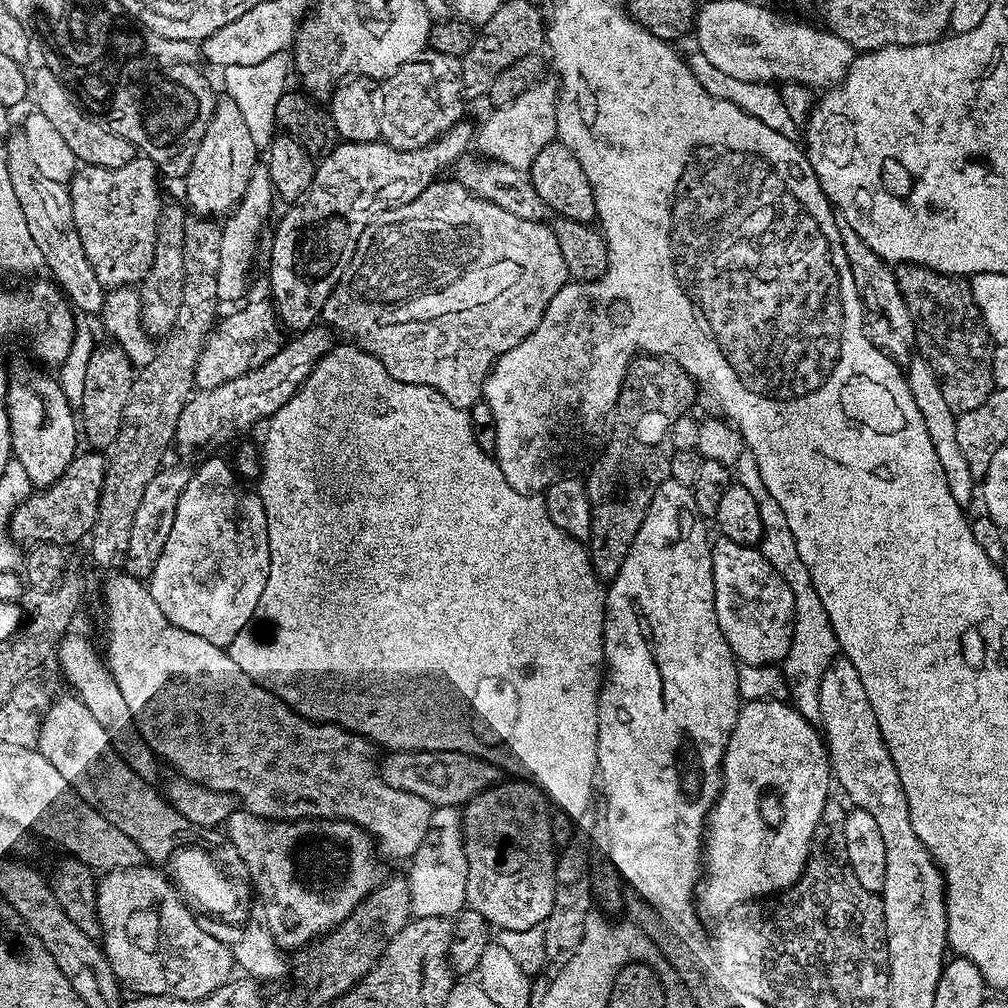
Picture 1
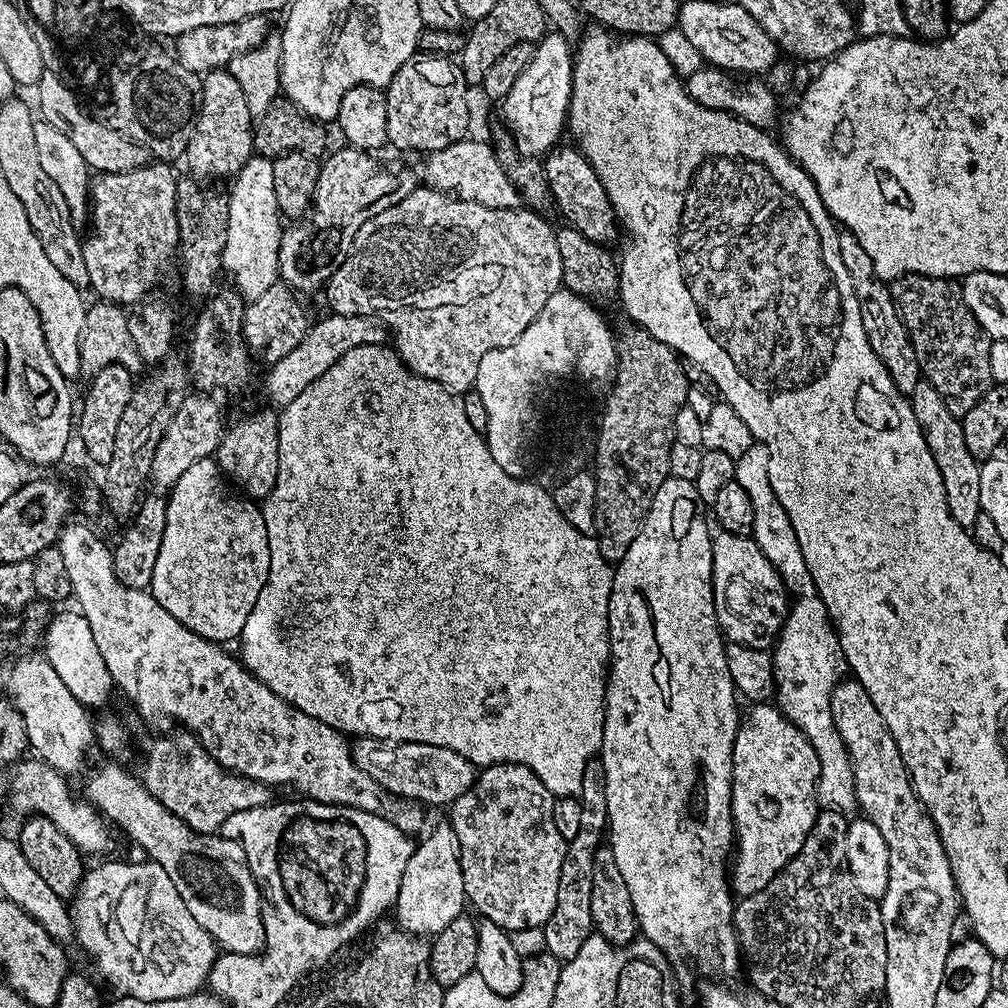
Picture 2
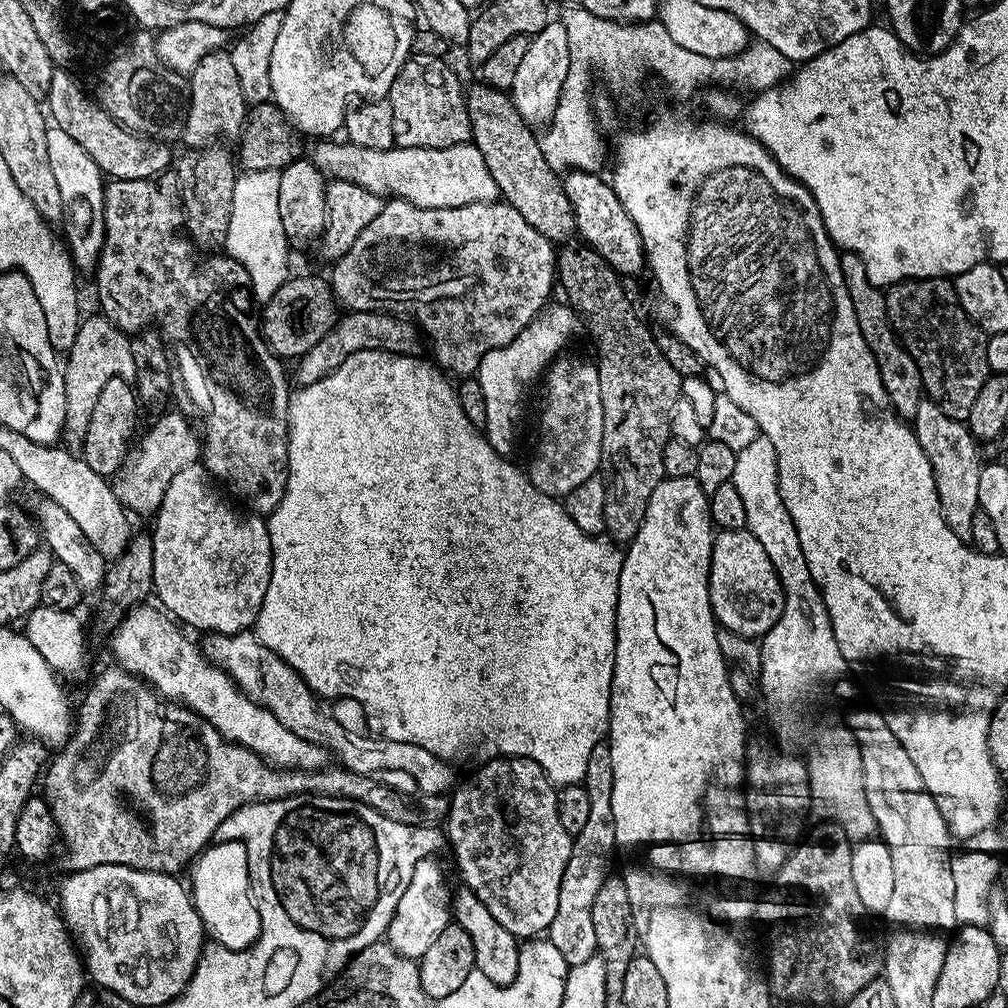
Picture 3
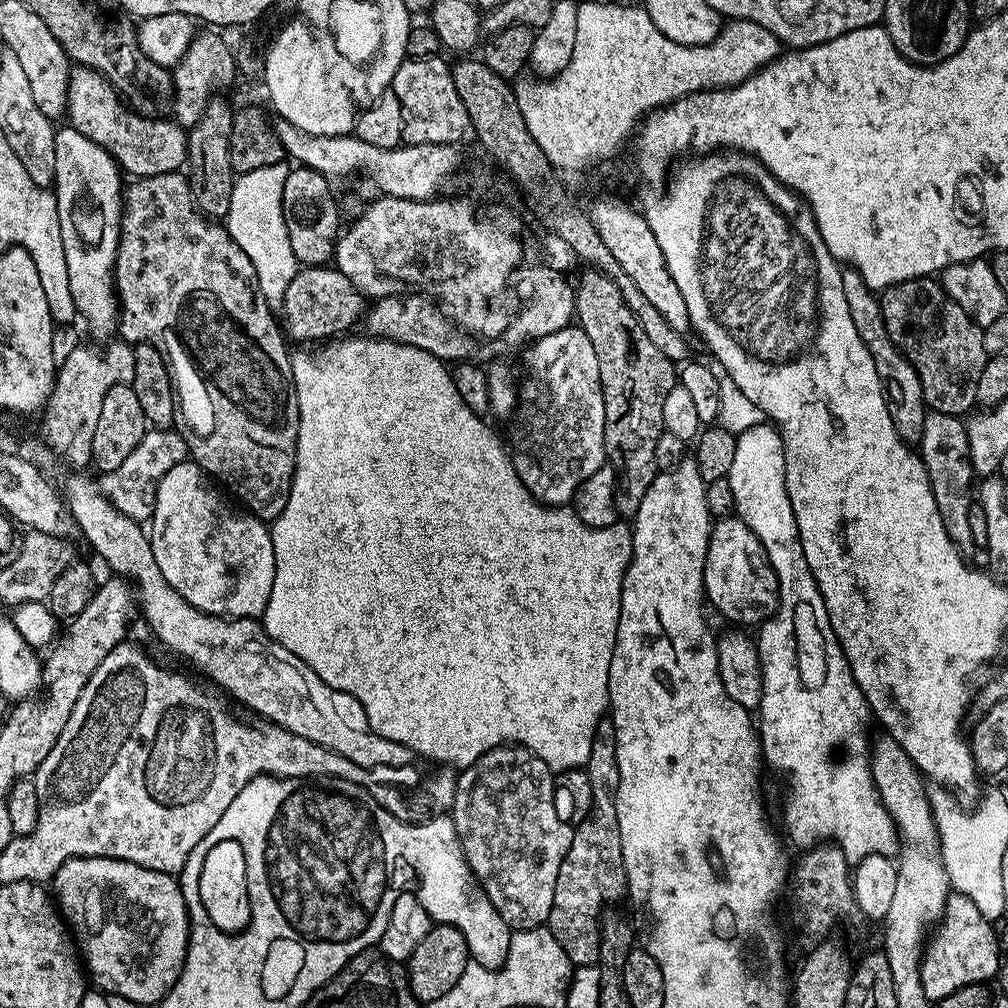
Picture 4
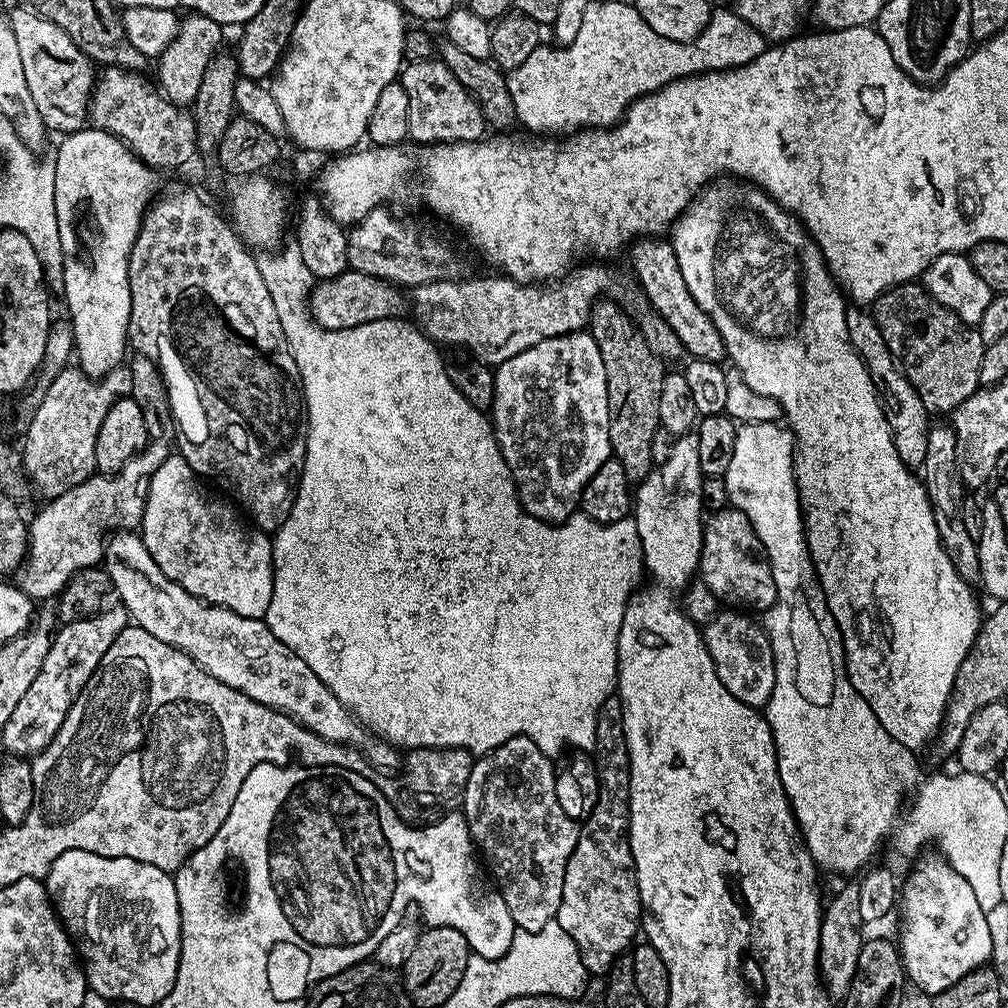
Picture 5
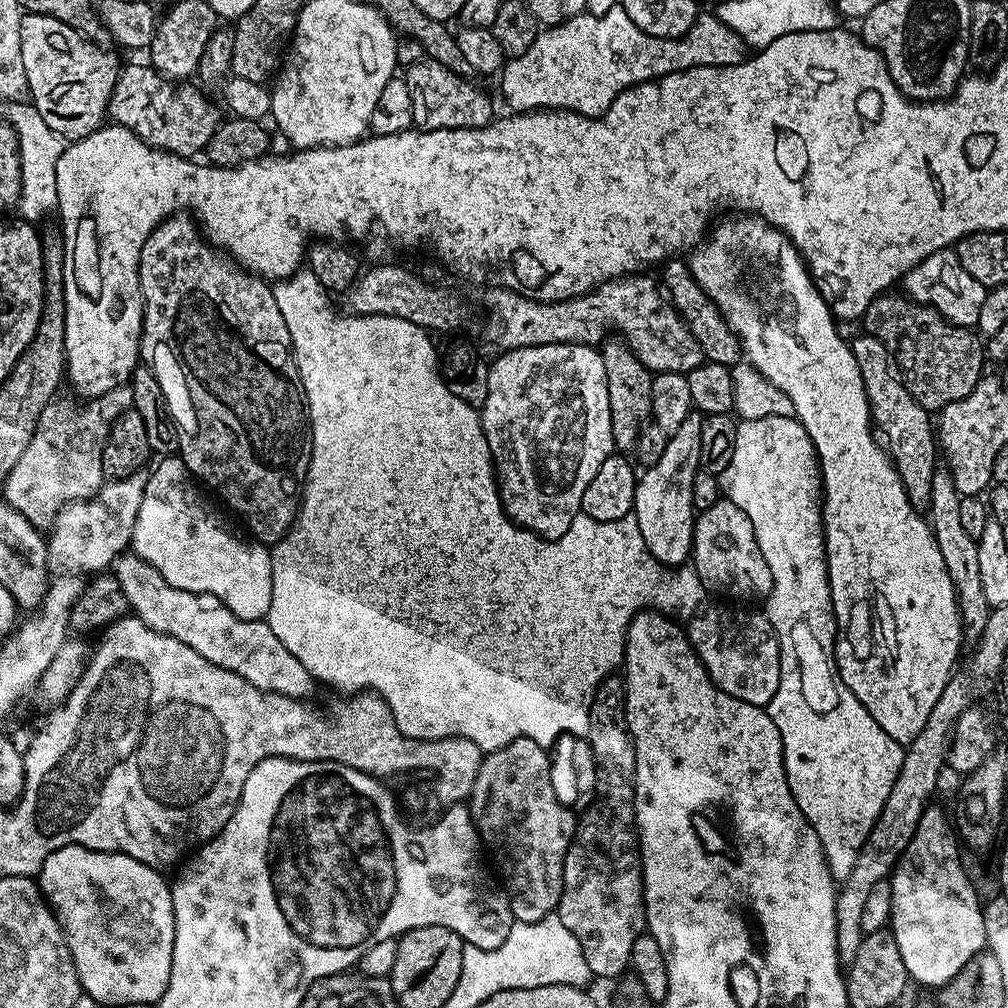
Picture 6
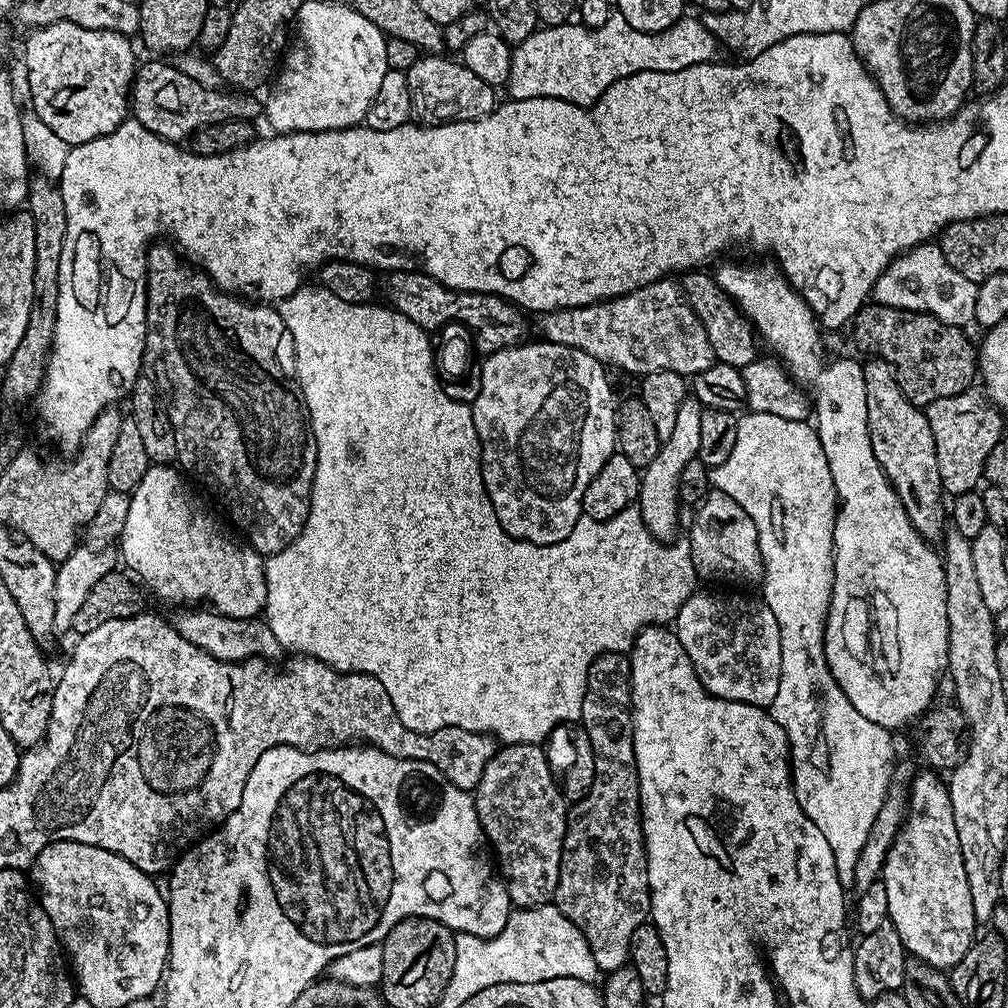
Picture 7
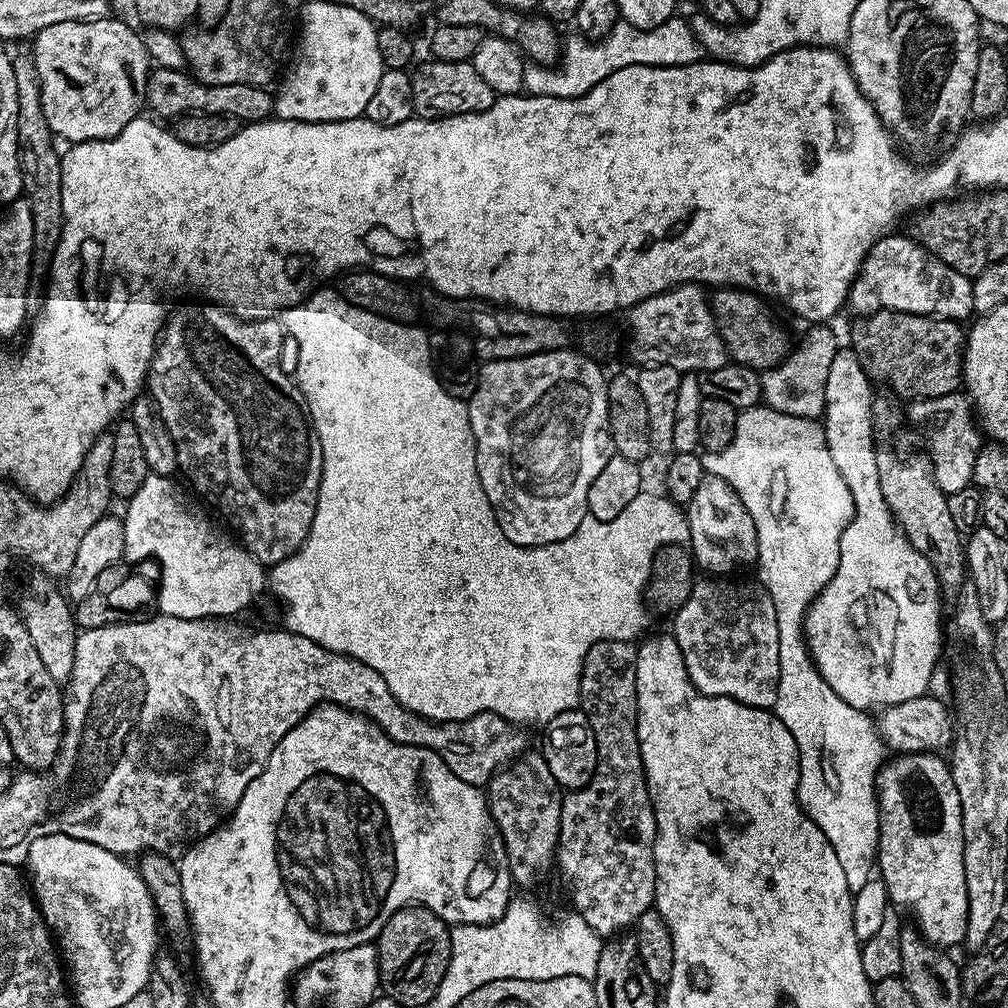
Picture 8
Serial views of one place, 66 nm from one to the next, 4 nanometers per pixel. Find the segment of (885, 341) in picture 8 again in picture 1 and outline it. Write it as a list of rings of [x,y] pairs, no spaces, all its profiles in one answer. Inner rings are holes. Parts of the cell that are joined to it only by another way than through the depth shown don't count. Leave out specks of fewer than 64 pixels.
[[[898,264],[894,268],[898,290],[906,302],[906,310],[910,310],[910,318],[914,318],[914,334],[916,335],[916,352],[934,370],[938,382],[942,386],[942,395],[954,413],[974,410],[974,406],[982,406],[993,390],[992,383],[992,350],[994,341],[988,335],[982,314],[974,302],[971,283],[965,277],[951,276],[945,272],[935,272],[921,264]]]

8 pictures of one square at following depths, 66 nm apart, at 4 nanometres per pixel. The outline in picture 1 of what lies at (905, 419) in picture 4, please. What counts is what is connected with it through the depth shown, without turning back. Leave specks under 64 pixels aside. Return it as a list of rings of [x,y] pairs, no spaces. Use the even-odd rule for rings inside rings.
[[[841,215],[836,217],[838,234],[842,238],[842,250],[846,254],[846,262],[850,262],[850,274],[854,274],[854,286],[858,290],[860,305],[864,311],[864,329],[874,346],[882,350],[894,363],[907,366],[916,352],[916,335],[914,334],[914,318],[910,318],[910,310],[906,310],[906,302],[898,290],[895,271],[862,238],[858,238],[858,230],[846,222]]]

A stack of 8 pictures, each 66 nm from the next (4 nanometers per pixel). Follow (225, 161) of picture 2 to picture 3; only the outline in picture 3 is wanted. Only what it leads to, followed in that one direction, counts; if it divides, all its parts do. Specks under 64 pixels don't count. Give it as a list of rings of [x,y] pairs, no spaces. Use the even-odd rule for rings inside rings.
[[[221,50],[206,54],[206,58],[202,58],[198,66],[194,66],[186,80],[186,99],[188,117],[184,123],[182,140],[189,144],[189,149],[202,148],[205,144],[224,138],[220,136],[239,137],[250,104],[244,99],[242,83],[234,70],[230,51]]]

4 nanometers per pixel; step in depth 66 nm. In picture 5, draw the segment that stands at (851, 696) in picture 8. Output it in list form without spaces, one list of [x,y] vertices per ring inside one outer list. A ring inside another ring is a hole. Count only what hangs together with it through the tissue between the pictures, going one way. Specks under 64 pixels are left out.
[[[717,178],[707,185],[672,225],[670,243],[678,258],[678,270],[690,294],[694,294],[694,302],[698,302],[698,306],[710,317],[718,334],[722,334],[731,367],[741,372],[751,390],[780,402],[787,427],[796,442],[796,485],[804,517],[804,535],[808,538],[808,552],[816,568],[816,579],[820,581],[820,588],[828,599],[828,608],[840,628],[840,637],[844,643],[844,664],[848,668],[850,682],[854,690],[858,690],[860,697],[868,703],[870,710],[874,710],[878,722],[882,722],[890,738],[894,738],[909,750],[920,748],[932,735],[933,739],[941,731],[948,701],[952,696],[955,675],[968,652],[973,649],[976,636],[981,630],[982,613],[980,614],[980,604],[972,593],[975,592],[973,585],[963,580],[958,570],[954,570],[954,562],[938,538],[938,522],[934,522],[934,510],[930,506],[923,479],[913,469],[906,467],[902,458],[898,458],[898,450],[894,446],[892,431],[884,417],[874,382],[862,358],[852,349],[848,337],[845,297],[833,280],[832,273],[828,271],[820,247],[808,235],[804,225],[791,212],[780,207],[767,192],[743,178]]]

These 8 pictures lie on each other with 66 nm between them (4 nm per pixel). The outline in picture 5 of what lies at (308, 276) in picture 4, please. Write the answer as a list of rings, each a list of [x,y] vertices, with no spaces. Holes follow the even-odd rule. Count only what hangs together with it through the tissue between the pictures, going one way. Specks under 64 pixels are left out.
[[[347,271],[329,280],[321,280],[311,289],[310,316],[317,328],[326,330],[350,330],[366,322],[378,322],[395,317],[400,308],[401,289],[379,280],[370,274]]]

